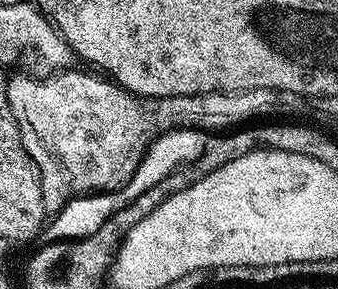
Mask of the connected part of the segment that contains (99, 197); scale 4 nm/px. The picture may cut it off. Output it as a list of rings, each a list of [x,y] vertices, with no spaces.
[[[181,128],[161,135],[149,146],[143,161],[136,167],[135,173],[124,186],[115,191],[94,192],[77,196],[69,201],[60,210],[60,213],[52,216],[52,219],[42,228],[35,240],[36,246],[46,247],[47,244],[69,242],[72,239],[82,239],[95,233],[95,230],[107,221],[107,217],[111,217],[111,214],[132,203],[135,197],[139,197],[140,193],[145,193],[147,189],[151,189],[153,185],[158,184],[171,172],[182,166],[188,166],[188,163],[201,157],[202,153],[205,152],[208,138],[206,132],[197,128]]]

